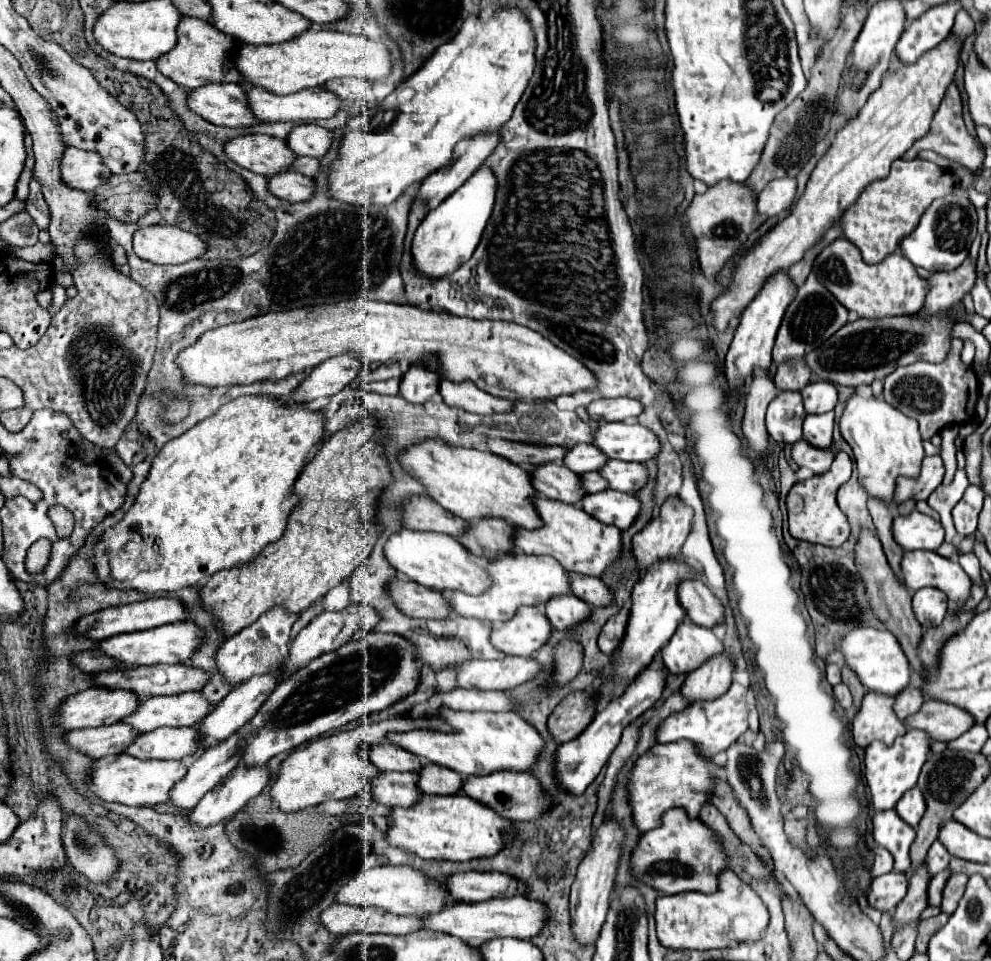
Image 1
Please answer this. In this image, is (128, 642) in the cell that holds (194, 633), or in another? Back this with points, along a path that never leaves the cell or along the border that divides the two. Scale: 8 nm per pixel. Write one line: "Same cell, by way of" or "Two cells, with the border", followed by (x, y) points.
Same cell, by way of (161, 640)

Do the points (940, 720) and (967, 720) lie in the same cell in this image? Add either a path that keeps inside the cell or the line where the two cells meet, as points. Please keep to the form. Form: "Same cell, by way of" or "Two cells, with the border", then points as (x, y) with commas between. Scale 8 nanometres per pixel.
Same cell, by way of (953, 714)

